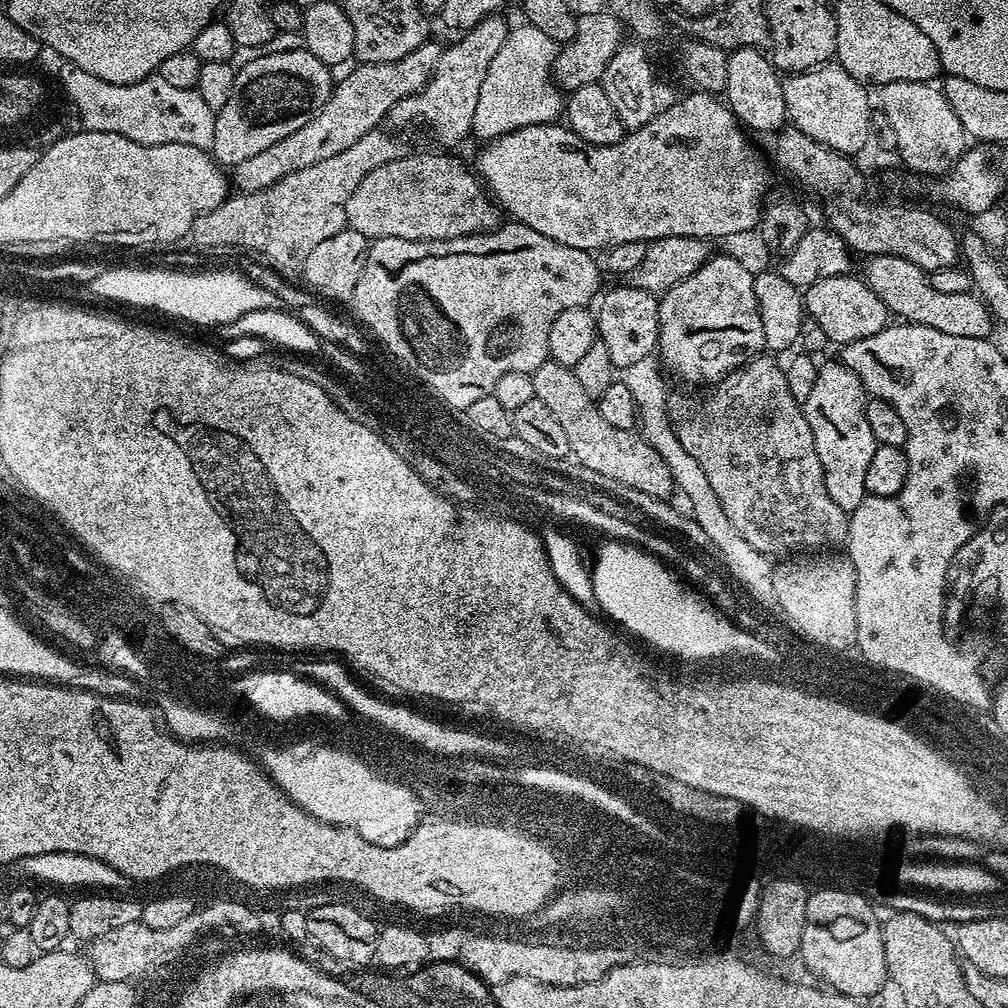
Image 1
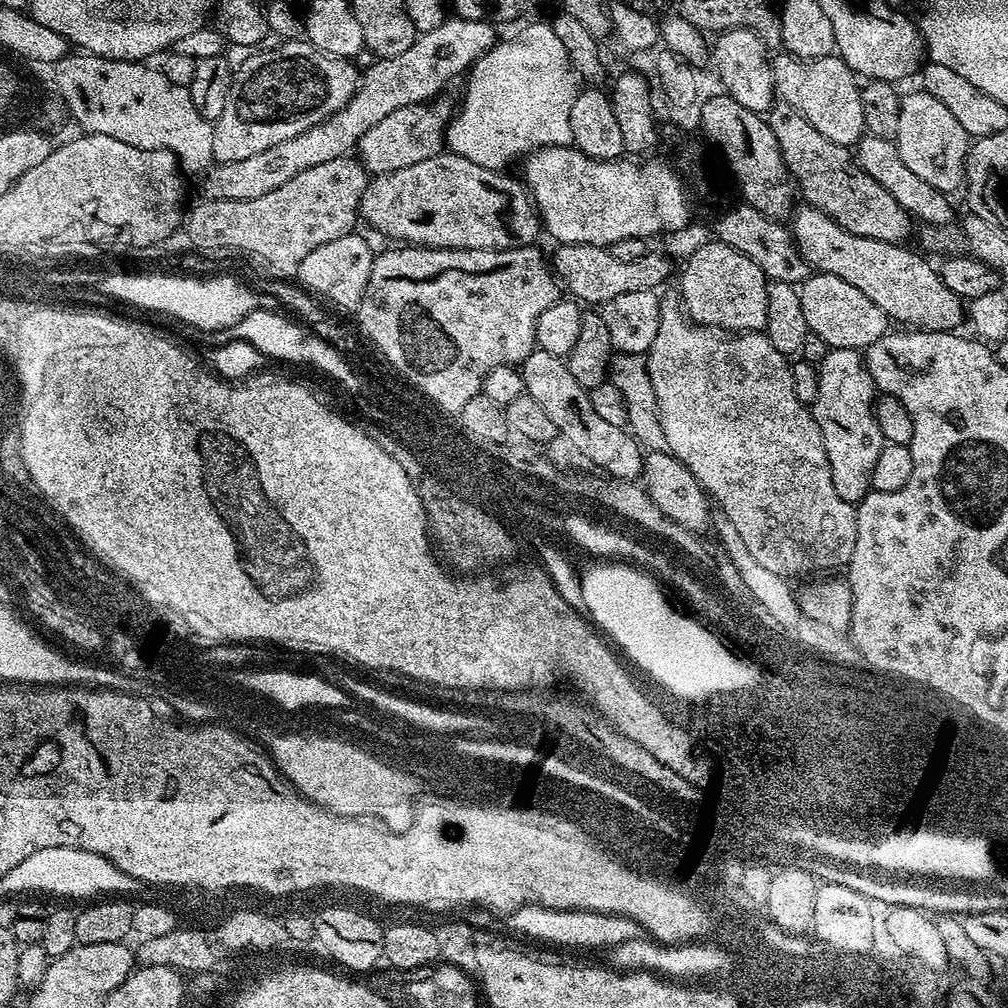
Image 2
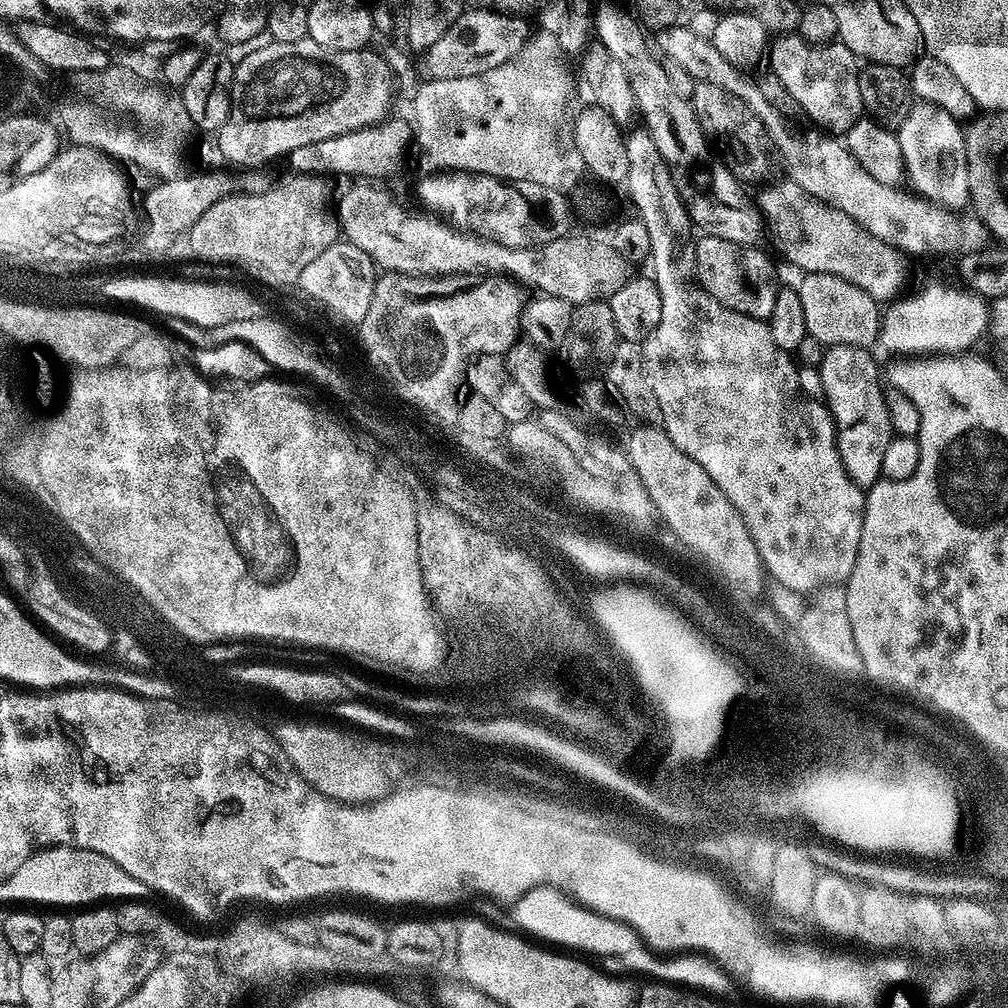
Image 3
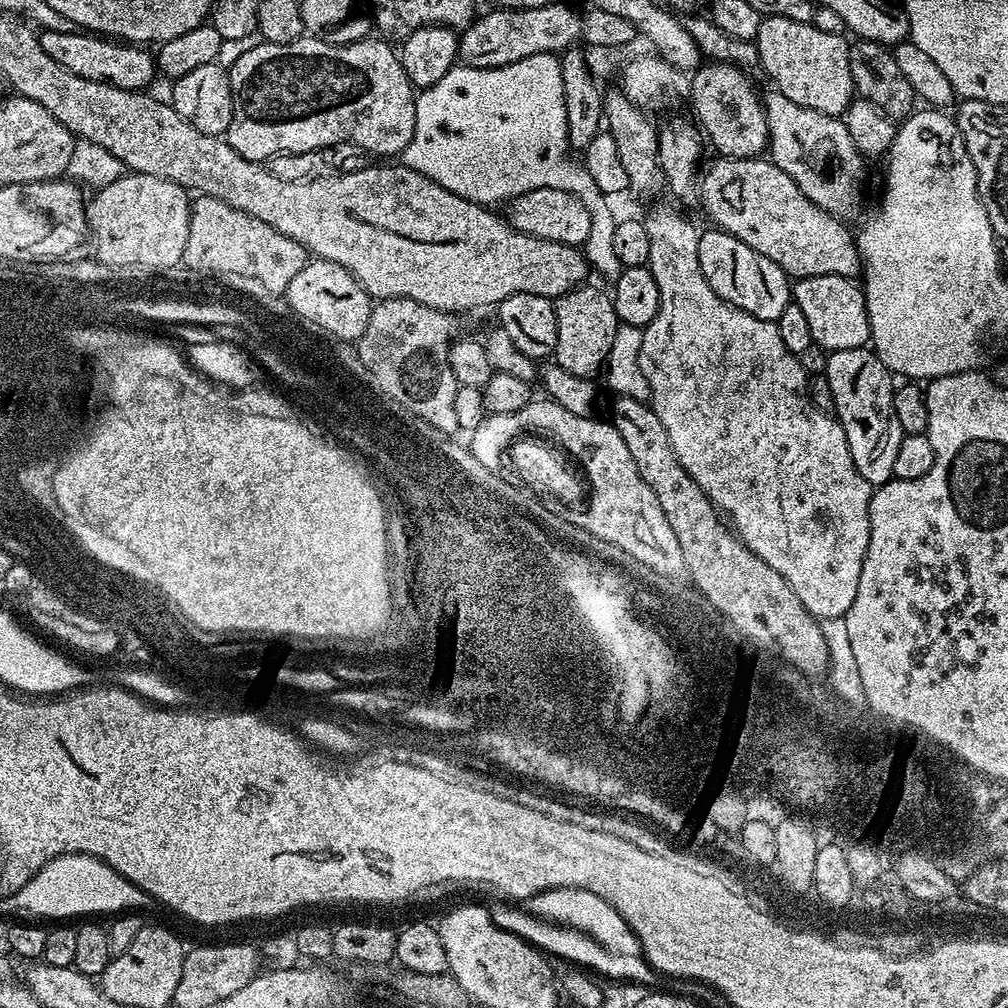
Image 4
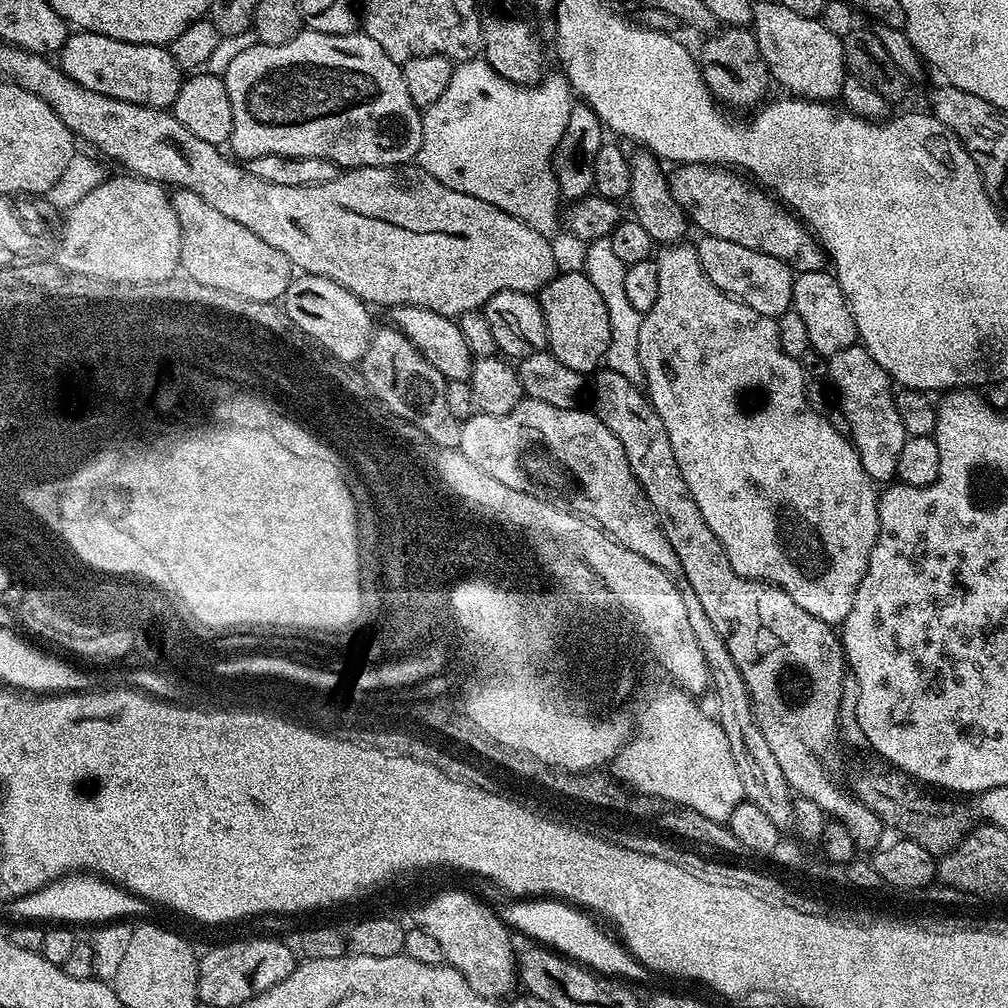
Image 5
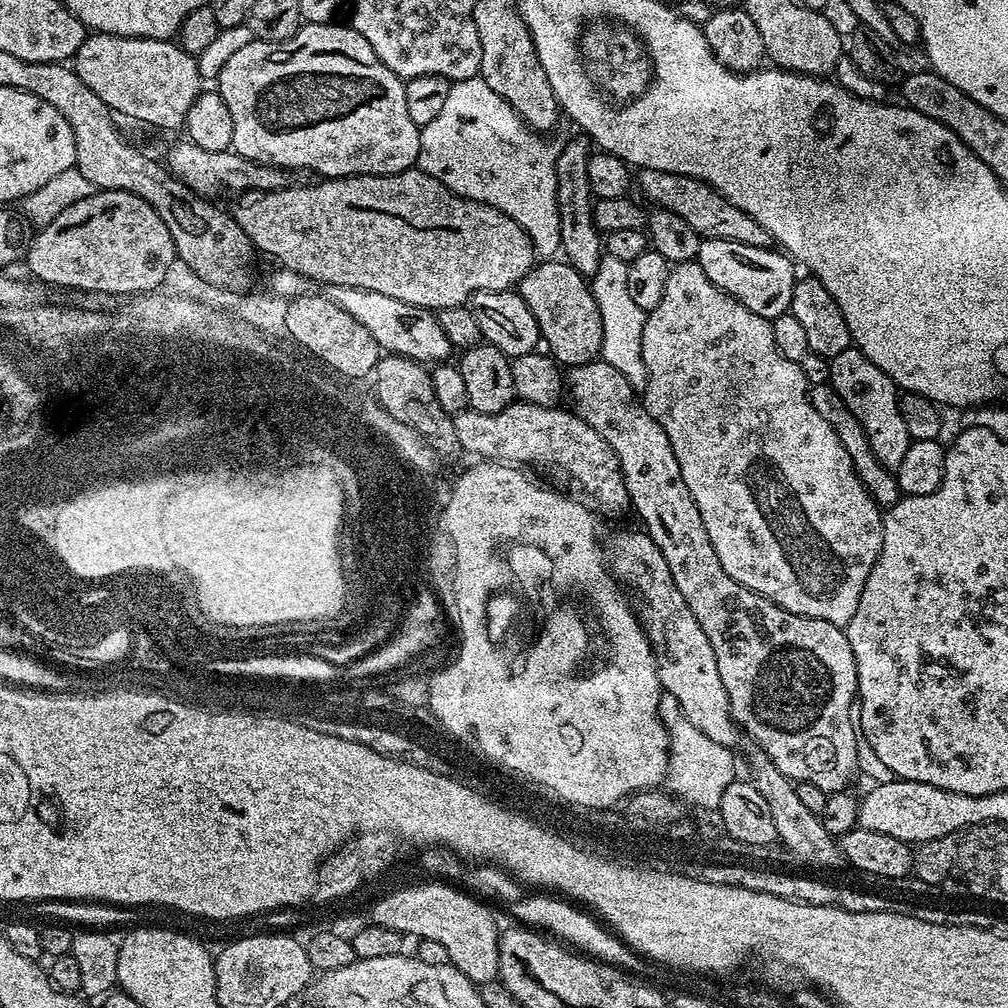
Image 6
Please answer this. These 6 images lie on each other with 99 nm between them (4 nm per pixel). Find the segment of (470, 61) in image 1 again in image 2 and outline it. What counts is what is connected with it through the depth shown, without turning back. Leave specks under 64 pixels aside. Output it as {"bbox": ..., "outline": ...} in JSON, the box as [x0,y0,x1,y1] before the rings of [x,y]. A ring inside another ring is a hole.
{"bbox":[358,103,450,174],"outline":[[[440,103],[399,108],[394,110],[394,114],[386,114],[382,122],[366,130],[358,145],[358,159],[364,169],[369,174],[406,170],[406,166],[414,166],[414,162],[426,162],[426,158],[434,158],[445,151],[446,125],[450,120],[450,111]]]}

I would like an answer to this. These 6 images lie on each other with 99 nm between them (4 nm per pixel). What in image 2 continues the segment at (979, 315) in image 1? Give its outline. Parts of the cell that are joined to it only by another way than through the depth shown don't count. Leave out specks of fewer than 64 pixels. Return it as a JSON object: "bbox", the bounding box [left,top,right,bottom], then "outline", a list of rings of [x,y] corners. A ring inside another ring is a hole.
{"bbox":[790,206,965,332],"outline":[[[809,206],[795,209],[790,220],[790,231],[797,248],[804,255],[804,260],[816,272],[834,274],[850,282],[850,286],[862,290],[862,294],[866,294],[866,298],[870,298],[870,302],[874,302],[878,310],[888,315],[889,321],[896,323],[897,320],[900,323],[897,325],[926,332],[956,332],[959,324],[963,322],[965,301],[956,296],[954,290],[946,290],[946,282],[942,282],[939,271],[935,267],[931,268],[918,253],[911,252],[903,243],[891,244],[878,241],[876,238],[859,237],[858,234],[852,234],[843,229],[822,210]]]}

